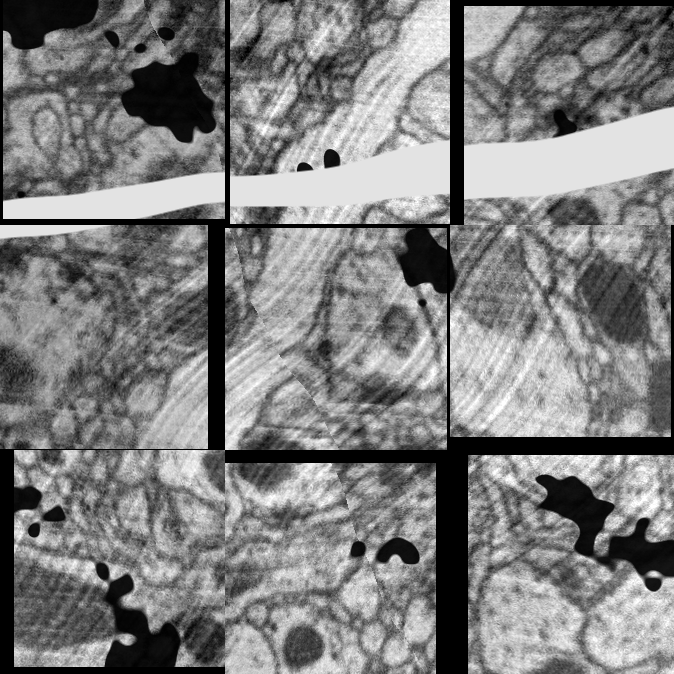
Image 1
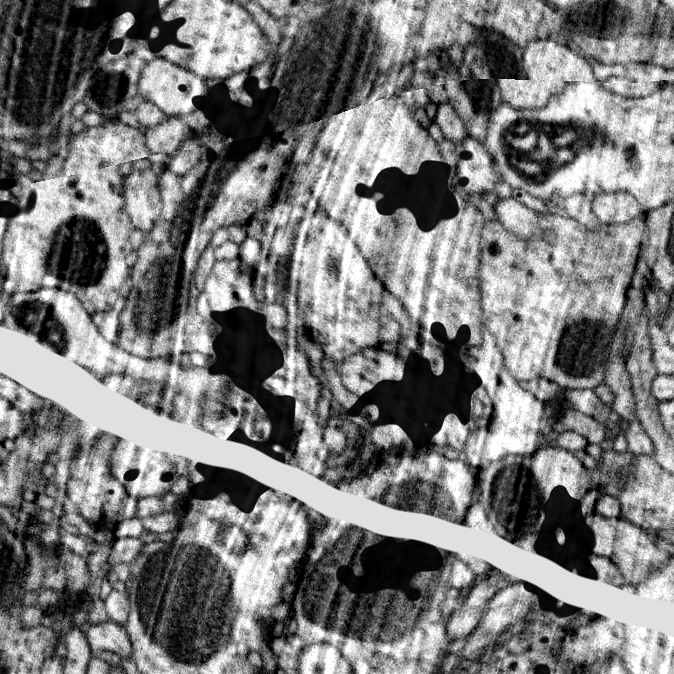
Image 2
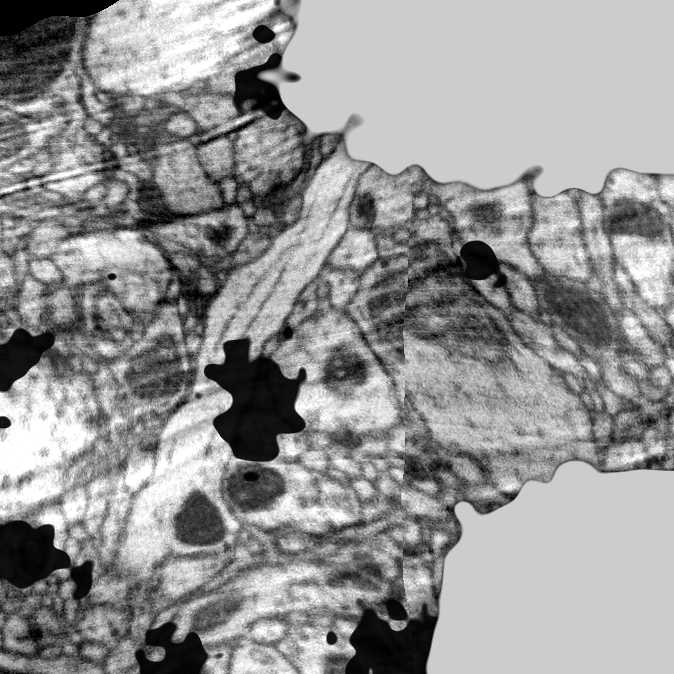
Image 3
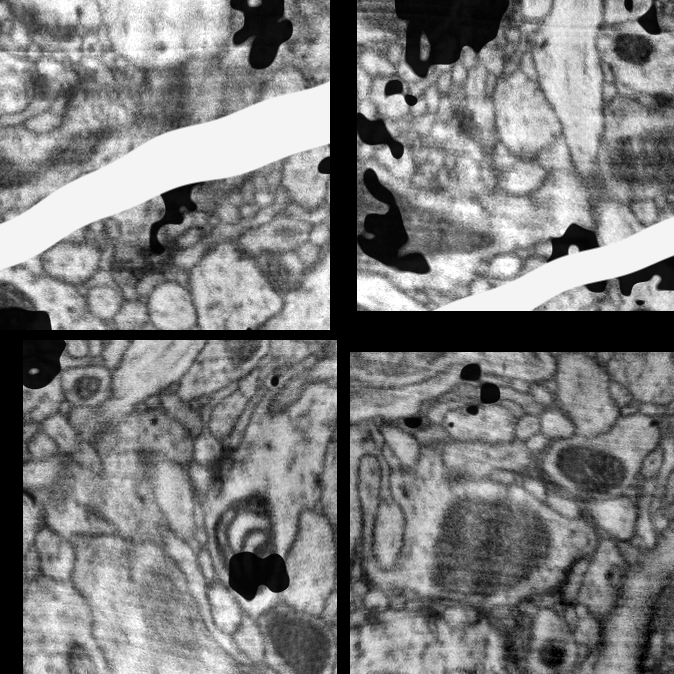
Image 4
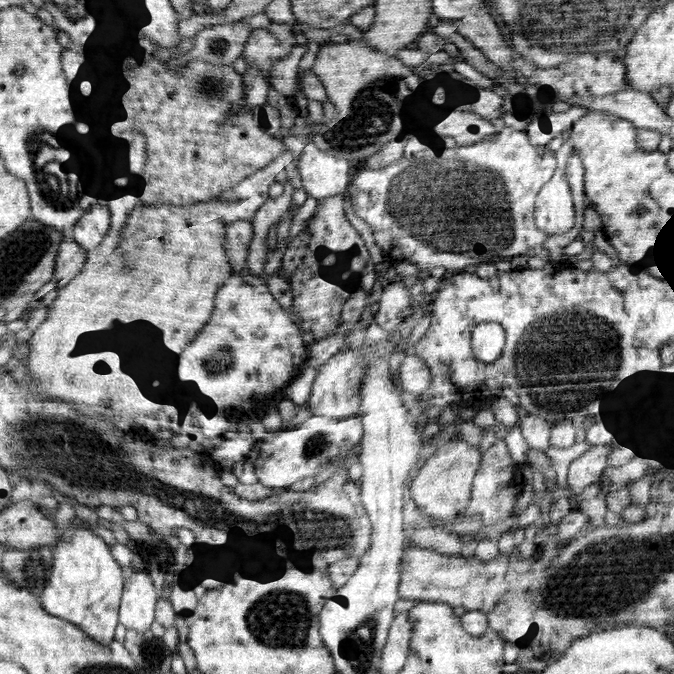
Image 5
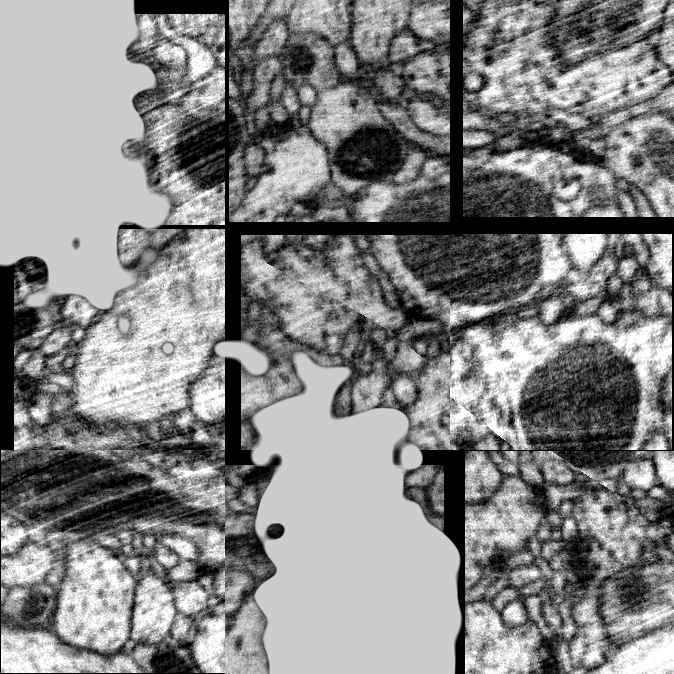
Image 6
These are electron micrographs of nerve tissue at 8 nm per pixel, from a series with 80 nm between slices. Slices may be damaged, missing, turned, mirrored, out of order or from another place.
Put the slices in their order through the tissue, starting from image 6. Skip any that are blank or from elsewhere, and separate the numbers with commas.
6, 2, 5, 4, 1, 3

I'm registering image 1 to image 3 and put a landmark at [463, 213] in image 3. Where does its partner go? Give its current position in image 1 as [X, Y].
[549, 219]

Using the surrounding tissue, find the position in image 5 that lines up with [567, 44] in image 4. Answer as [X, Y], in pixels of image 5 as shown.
[388, 427]

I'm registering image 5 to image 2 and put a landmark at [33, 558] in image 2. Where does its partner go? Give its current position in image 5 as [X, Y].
[581, 539]

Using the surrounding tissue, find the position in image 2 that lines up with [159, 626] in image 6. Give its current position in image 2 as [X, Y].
[159, 91]

